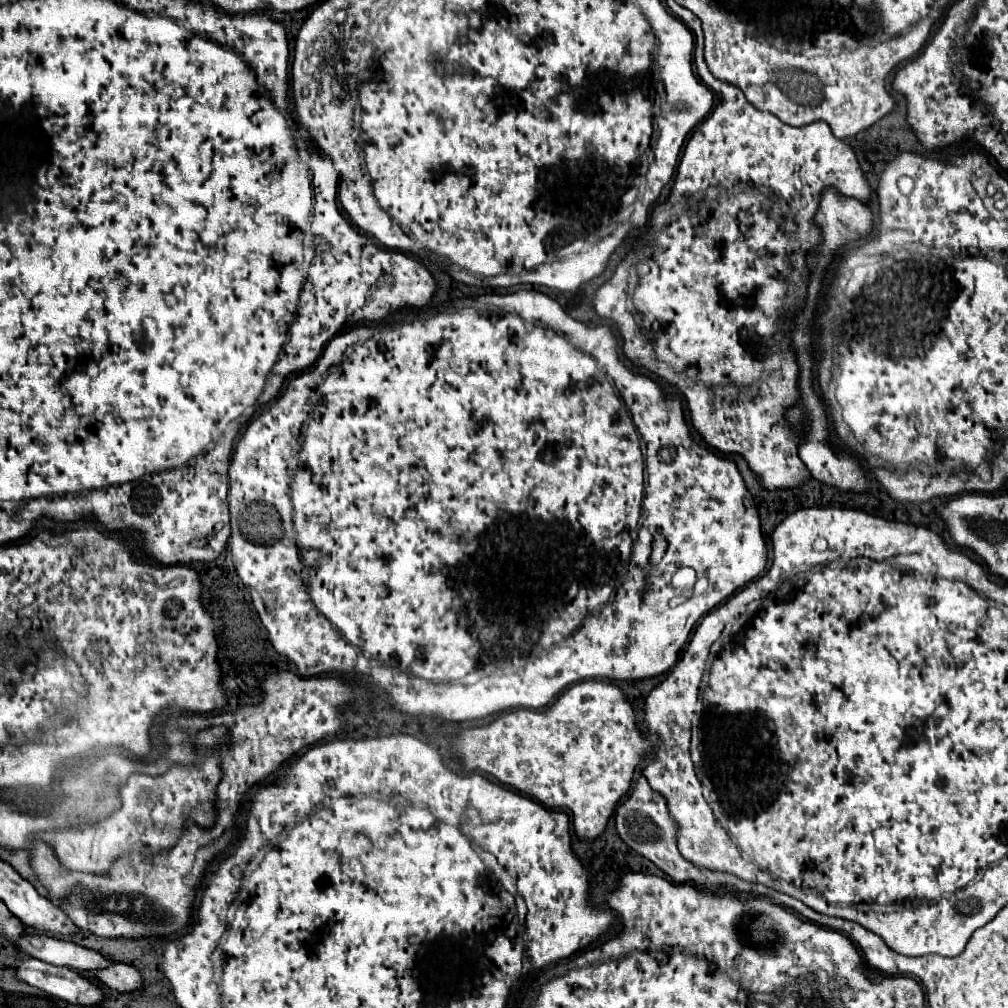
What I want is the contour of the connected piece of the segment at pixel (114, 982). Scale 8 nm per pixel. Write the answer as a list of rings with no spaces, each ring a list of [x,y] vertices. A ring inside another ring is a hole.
[[[112,962],[108,968],[96,974],[102,984],[118,992],[136,992],[136,990],[142,990],[142,984],[144,984],[142,974],[134,966],[120,964],[120,962]]]

